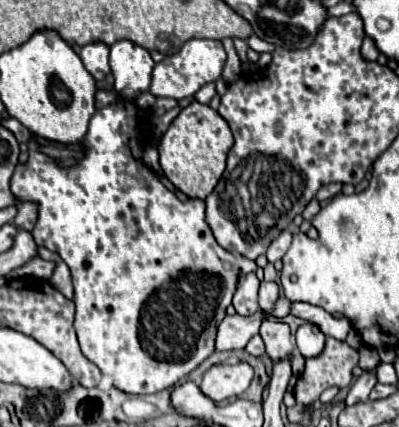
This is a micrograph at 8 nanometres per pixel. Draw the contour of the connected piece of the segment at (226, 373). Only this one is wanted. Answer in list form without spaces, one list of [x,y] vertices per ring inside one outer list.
[[[248,362],[214,364],[202,378],[200,390],[212,400],[222,402],[240,396],[252,382],[254,368]]]

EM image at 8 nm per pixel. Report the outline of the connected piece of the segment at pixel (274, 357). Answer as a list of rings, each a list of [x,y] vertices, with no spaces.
[[[262,322],[260,336],[266,346],[266,356],[272,360],[272,364],[292,358],[294,338],[284,322]]]

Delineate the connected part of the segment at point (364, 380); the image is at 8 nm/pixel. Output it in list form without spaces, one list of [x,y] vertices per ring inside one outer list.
[[[364,372],[362,376],[358,376],[346,396],[346,406],[352,406],[352,404],[358,404],[358,402],[366,402],[368,400],[368,394],[370,390],[374,388],[376,384],[376,372]]]

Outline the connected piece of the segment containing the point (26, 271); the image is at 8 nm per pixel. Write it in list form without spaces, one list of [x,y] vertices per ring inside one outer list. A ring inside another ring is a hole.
[[[34,256],[32,260],[28,260],[24,266],[12,270],[6,278],[12,280],[12,278],[22,278],[22,276],[34,276],[34,278],[42,278],[42,280],[48,280],[54,272],[54,264],[48,262],[48,260],[42,260],[40,256]]]

